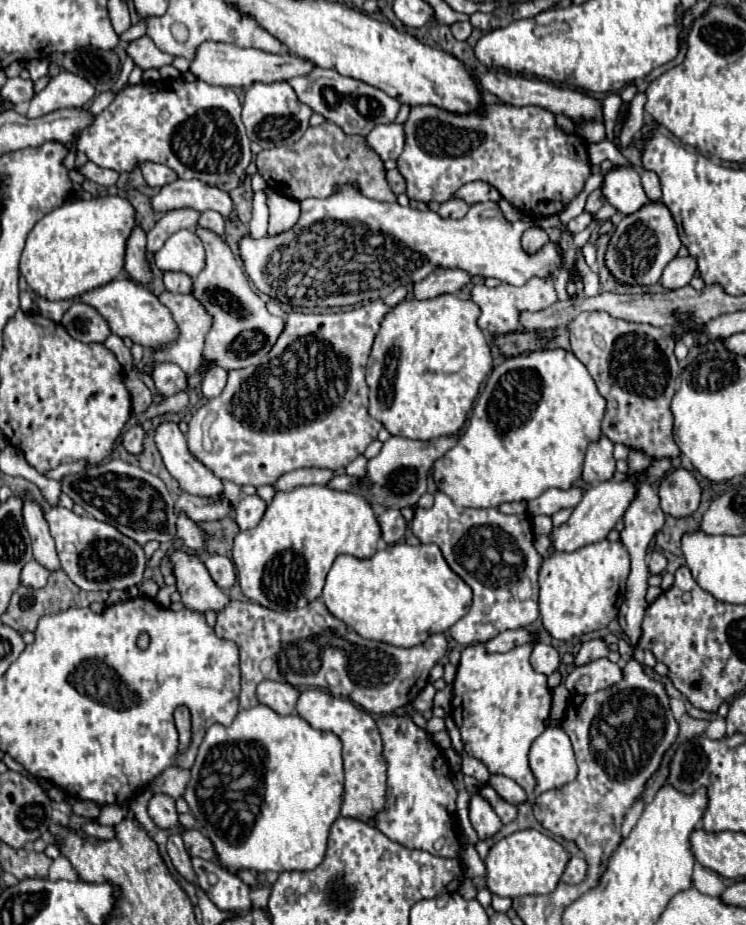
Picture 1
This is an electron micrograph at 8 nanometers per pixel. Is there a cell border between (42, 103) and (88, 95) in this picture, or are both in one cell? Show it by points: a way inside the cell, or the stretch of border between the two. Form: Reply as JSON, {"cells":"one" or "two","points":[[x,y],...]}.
{"cells":"one","points":[[65,101]]}

